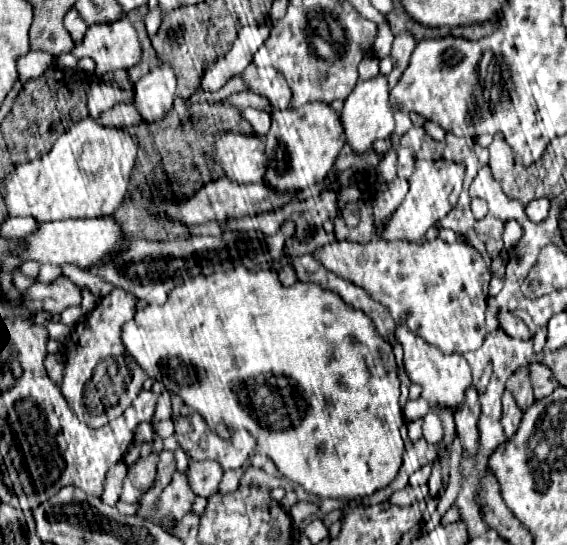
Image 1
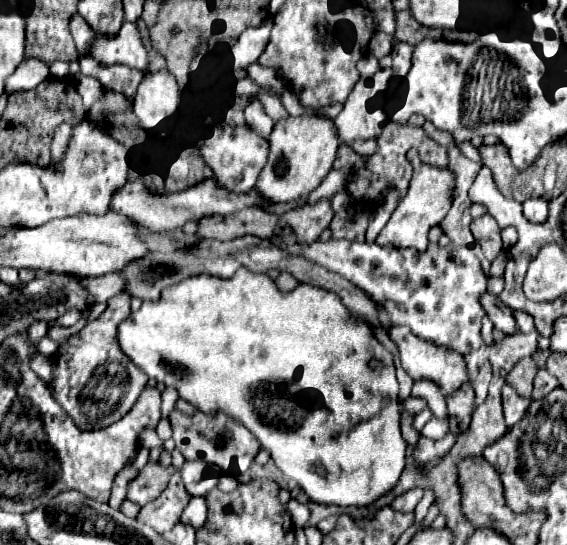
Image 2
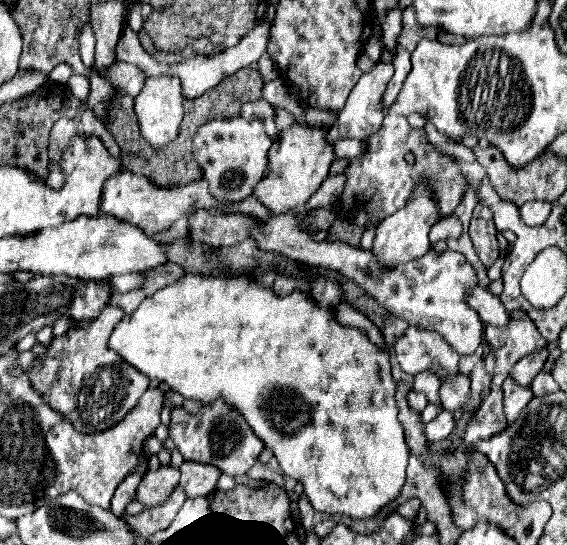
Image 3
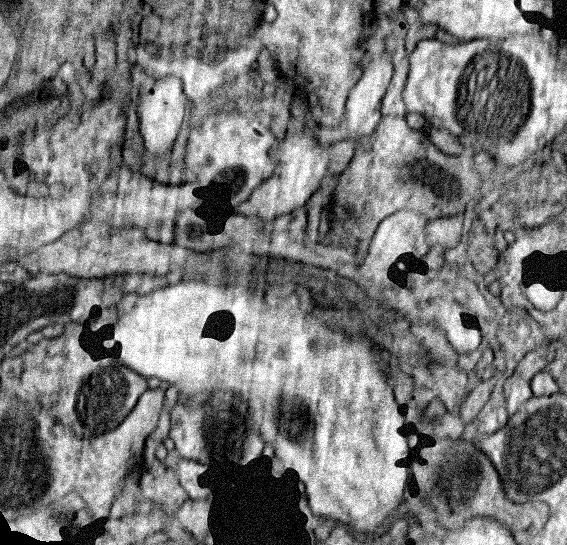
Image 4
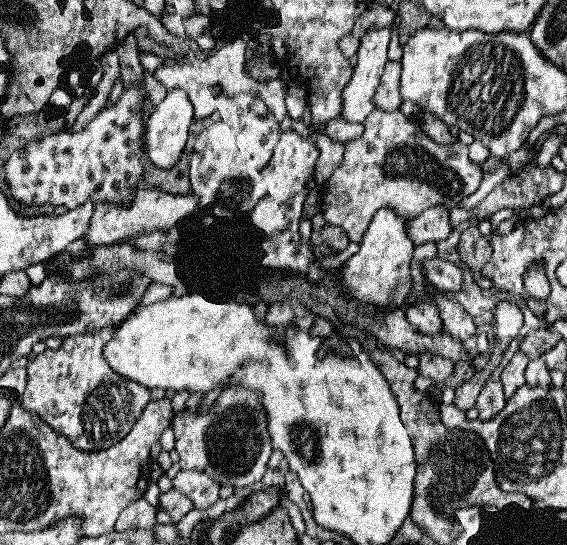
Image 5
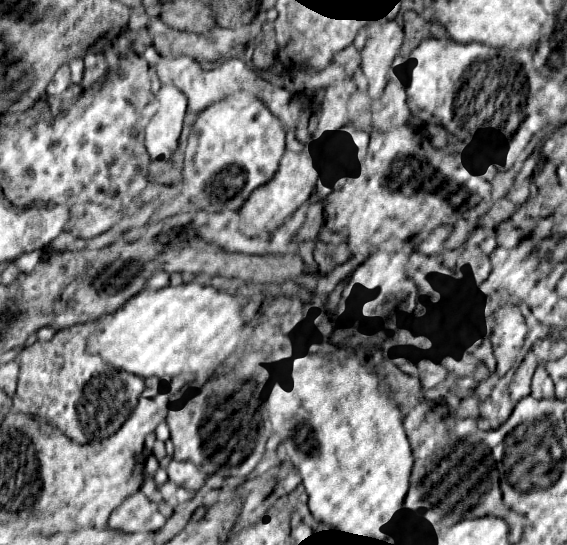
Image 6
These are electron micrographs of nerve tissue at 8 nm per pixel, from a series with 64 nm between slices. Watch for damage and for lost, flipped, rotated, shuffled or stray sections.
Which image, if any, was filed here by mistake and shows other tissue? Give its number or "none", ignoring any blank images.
none

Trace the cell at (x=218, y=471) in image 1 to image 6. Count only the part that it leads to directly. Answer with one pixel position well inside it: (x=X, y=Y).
(x=182, y=473)

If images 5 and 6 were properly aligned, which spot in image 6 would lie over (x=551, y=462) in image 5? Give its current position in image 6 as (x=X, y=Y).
(x=556, y=472)

